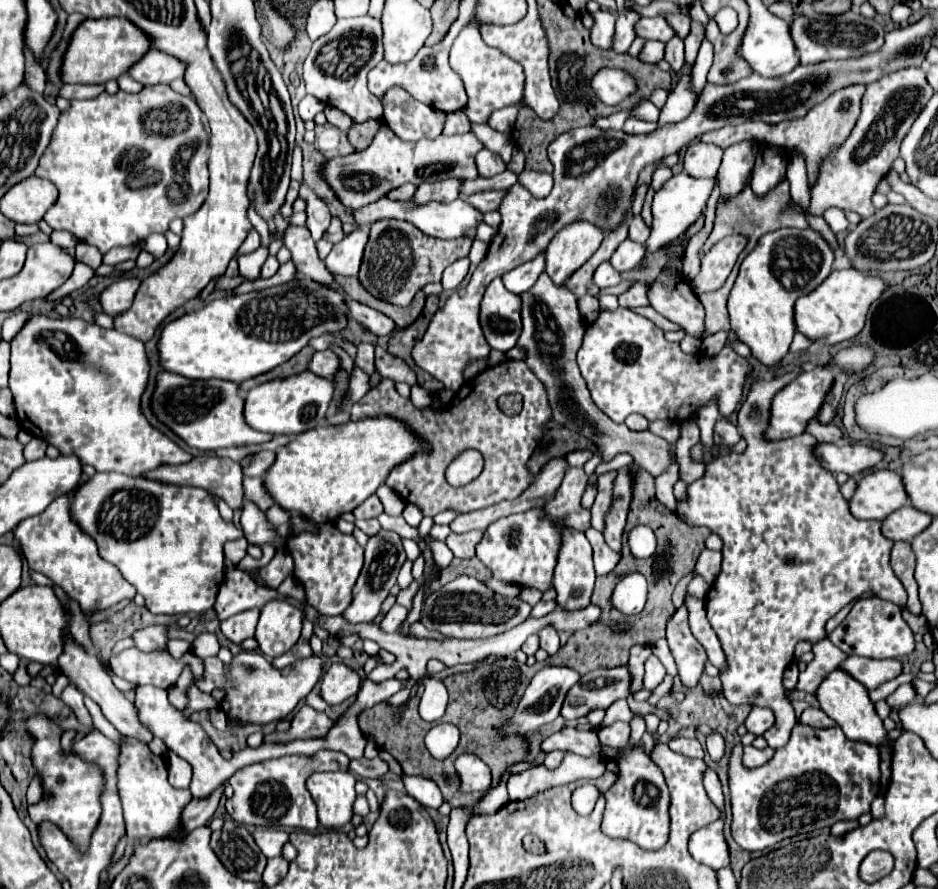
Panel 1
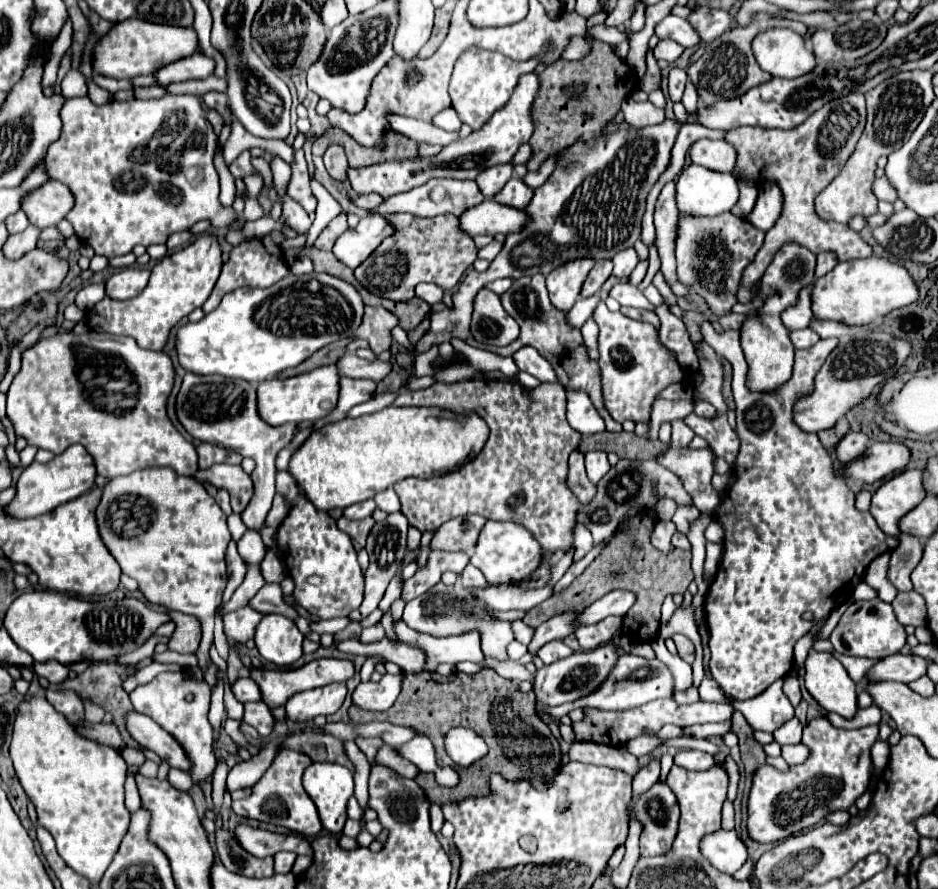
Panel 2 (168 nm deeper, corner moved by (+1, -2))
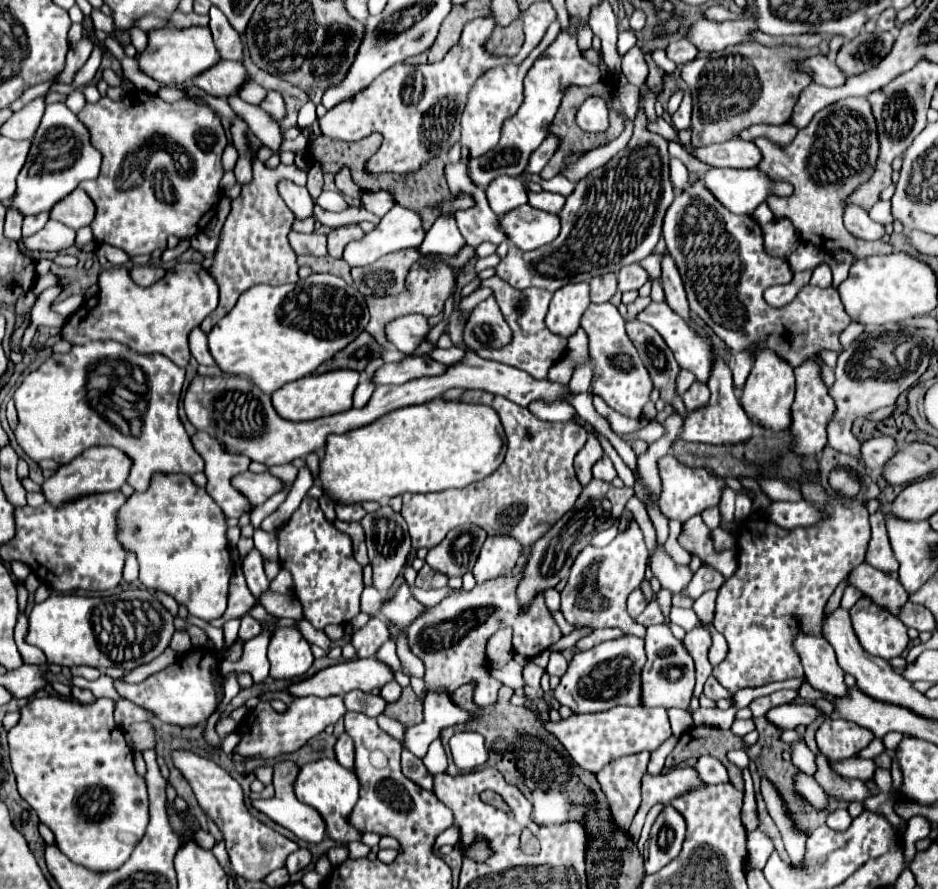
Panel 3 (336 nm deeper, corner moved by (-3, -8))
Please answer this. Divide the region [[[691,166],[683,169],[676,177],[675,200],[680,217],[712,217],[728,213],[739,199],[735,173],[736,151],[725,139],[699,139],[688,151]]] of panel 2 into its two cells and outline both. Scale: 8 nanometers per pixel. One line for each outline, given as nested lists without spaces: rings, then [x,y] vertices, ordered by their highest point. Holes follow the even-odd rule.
[[[699,139],[688,151],[691,162],[711,171],[732,173],[736,169],[736,151],[725,139]]]
[[[691,164],[675,179],[675,200],[680,217],[712,217],[728,213],[739,199],[739,189],[735,173],[711,171],[706,167]]]

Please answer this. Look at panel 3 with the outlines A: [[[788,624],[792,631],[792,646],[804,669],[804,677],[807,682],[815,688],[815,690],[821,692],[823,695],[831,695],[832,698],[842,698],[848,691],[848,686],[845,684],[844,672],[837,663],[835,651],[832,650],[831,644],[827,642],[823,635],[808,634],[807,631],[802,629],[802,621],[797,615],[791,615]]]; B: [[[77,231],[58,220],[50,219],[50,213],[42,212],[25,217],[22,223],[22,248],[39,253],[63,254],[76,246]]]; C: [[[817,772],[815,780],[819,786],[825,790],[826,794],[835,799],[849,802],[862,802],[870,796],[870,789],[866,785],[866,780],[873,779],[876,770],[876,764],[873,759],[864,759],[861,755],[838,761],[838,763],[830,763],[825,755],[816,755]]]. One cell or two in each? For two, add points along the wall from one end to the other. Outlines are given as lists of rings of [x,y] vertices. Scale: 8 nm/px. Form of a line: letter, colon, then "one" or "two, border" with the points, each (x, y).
A: one
B: two, border (49, 218), (37, 231), (22, 238)
C: two, border (831, 764), (829, 766), (836, 773), (865, 781)

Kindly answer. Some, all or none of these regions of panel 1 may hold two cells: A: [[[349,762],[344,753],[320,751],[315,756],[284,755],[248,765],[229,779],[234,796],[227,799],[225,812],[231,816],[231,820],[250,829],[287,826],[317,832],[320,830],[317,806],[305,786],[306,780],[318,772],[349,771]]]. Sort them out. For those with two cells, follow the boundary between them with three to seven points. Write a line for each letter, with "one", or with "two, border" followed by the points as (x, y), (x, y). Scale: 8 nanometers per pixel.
A: one

